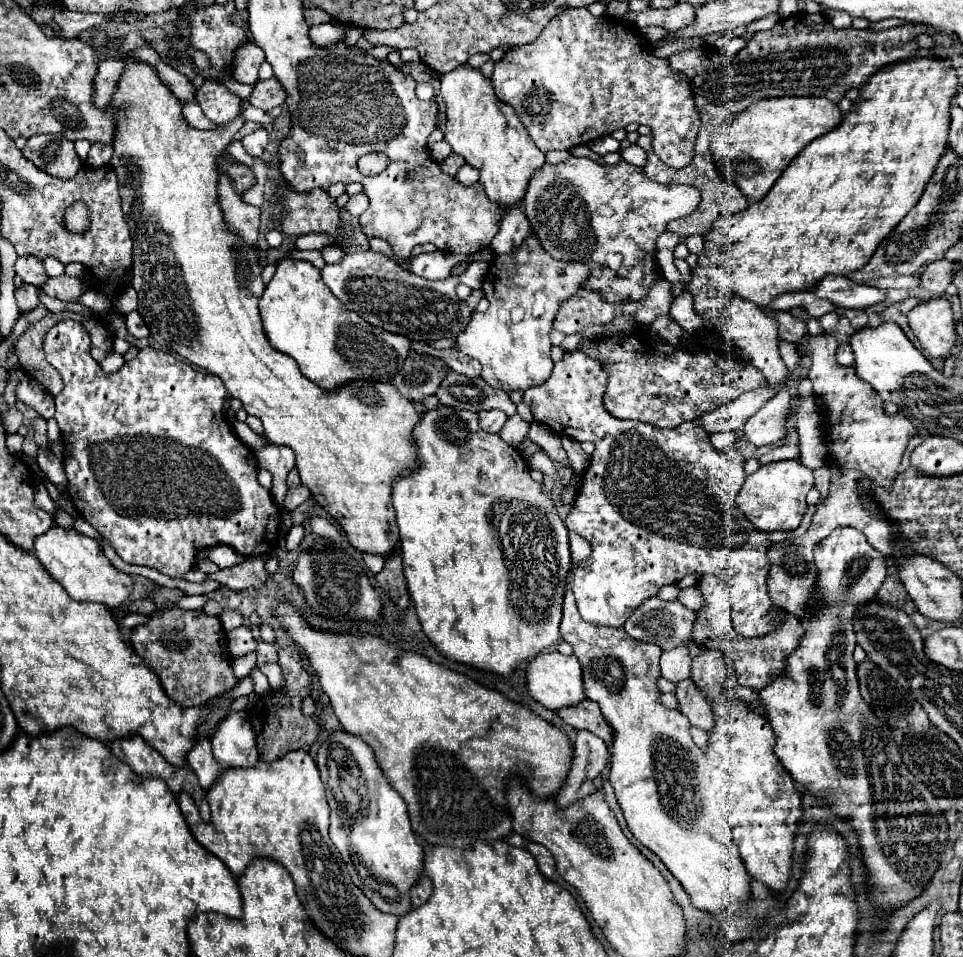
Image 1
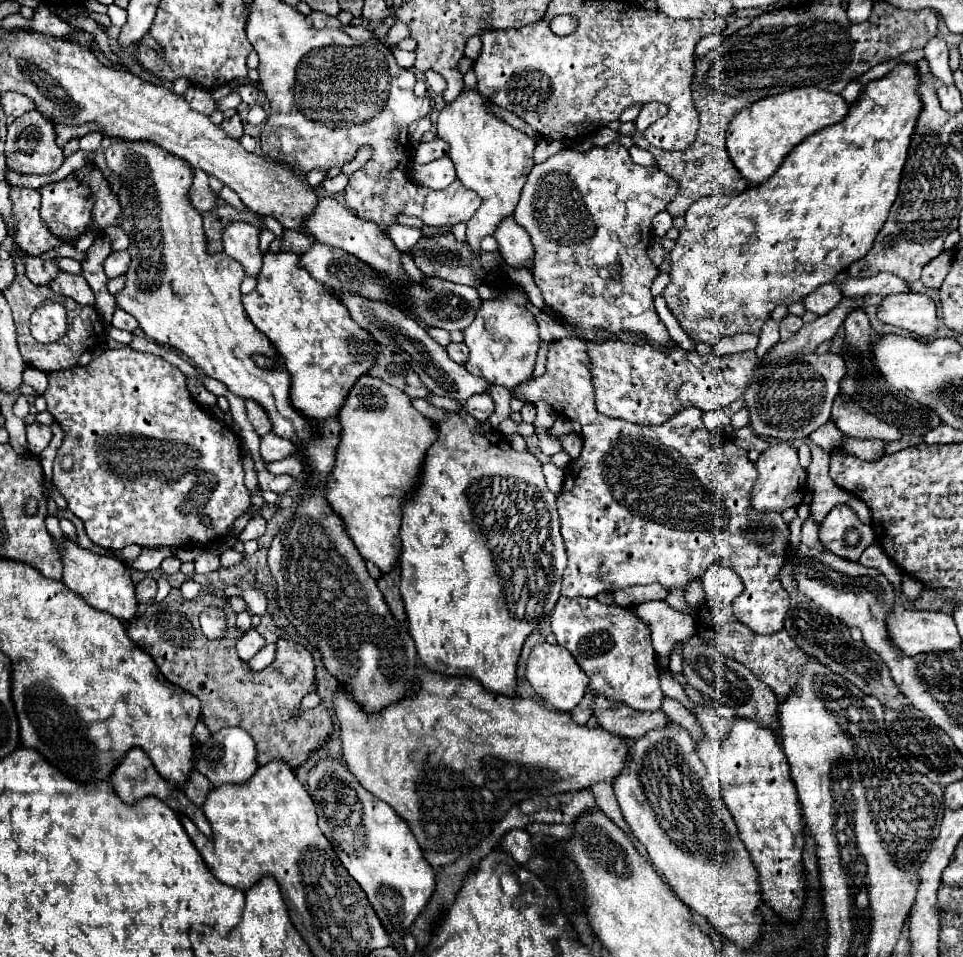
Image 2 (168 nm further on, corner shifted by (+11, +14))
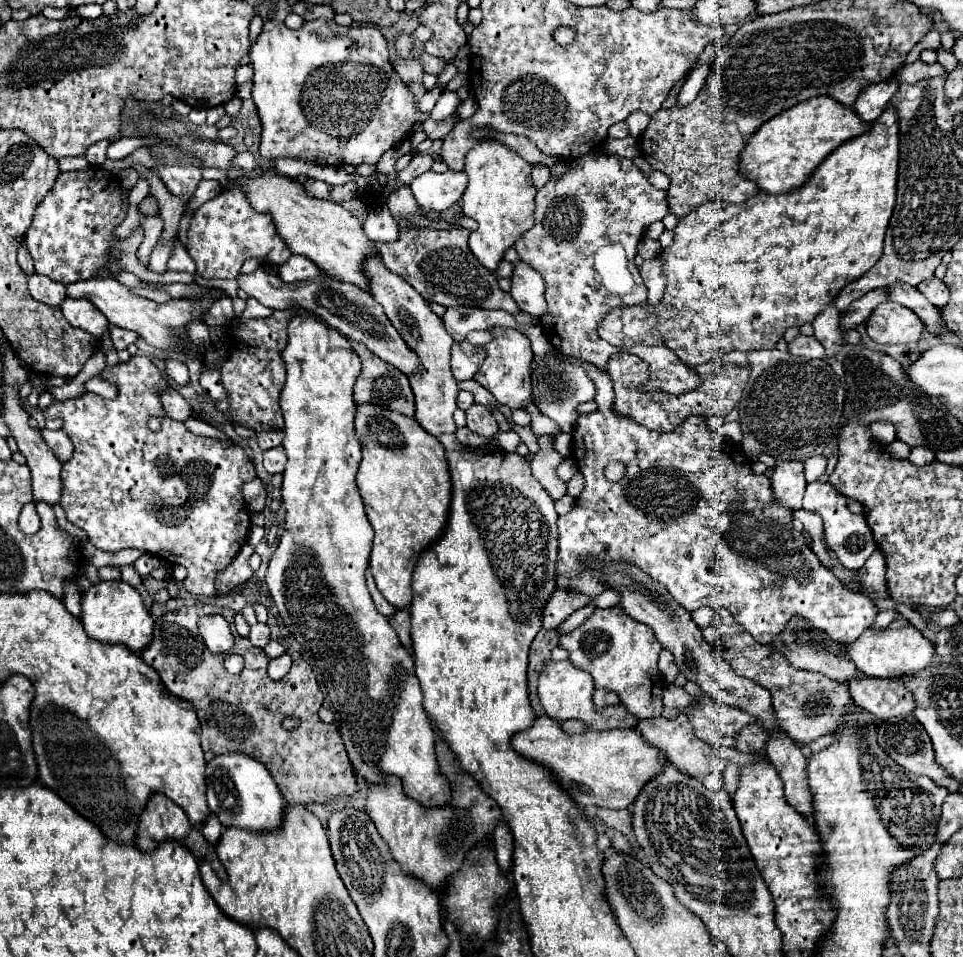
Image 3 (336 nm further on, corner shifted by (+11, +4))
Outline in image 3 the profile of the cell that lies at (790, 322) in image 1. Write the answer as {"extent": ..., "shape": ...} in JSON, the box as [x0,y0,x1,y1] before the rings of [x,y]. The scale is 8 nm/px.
{"extent":[789,334,825,358],"shape":[[[799,334],[791,344],[789,344],[789,352],[803,356],[803,358],[825,358],[825,350],[821,346],[821,342],[815,336],[803,336]]]}

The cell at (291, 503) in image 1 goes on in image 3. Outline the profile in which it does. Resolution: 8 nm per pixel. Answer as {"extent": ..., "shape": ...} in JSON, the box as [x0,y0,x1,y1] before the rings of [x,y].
{"extent":[243,478,267,512],"shape":[[[259,478],[245,482],[243,498],[245,498],[247,508],[249,508],[251,512],[259,512],[259,510],[263,510],[263,508],[265,508],[265,498],[267,498],[265,484],[263,484]]]}

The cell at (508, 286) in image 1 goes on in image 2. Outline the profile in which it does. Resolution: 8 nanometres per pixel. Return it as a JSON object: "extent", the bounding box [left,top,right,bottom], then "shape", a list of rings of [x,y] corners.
{"extent":[463,278,541,390],"shape":[[[503,278],[497,280],[495,288],[499,290],[499,296],[481,302],[475,320],[463,330],[463,342],[469,348],[469,360],[465,368],[473,376],[483,376],[493,384],[501,384],[511,390],[533,376],[541,338],[537,322],[527,310],[527,294]]]}

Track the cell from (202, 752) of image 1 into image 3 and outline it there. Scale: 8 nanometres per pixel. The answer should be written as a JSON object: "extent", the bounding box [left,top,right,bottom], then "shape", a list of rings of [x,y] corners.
{"extent":[201,816,221,844],"shape":[[[209,816],[205,820],[205,824],[201,826],[201,834],[205,836],[205,840],[209,844],[217,844],[219,842],[219,838],[221,838],[221,824],[219,824],[217,816]]]}

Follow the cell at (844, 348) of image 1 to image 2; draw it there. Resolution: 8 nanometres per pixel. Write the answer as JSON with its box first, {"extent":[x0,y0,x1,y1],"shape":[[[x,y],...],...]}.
{"extent":[745,354,845,440],"shape":[[[805,354],[797,358],[779,358],[765,362],[745,390],[745,406],[751,414],[751,426],[761,436],[781,440],[807,438],[813,430],[829,420],[833,398],[839,394],[841,378],[845,376],[845,360],[841,354]]]}

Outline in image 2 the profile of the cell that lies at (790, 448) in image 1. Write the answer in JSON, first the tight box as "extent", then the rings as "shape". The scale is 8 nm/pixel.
{"extent":[733,426,769,453],"shape":[[[751,426],[736,429],[733,432],[733,442],[747,451],[757,450],[762,453],[769,448],[769,443],[757,436]]]}

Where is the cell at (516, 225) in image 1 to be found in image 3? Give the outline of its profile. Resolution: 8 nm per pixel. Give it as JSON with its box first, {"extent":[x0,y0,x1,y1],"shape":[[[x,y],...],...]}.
{"extent":[511,264,547,318],"shape":[[[515,264],[515,272],[511,276],[513,288],[511,296],[519,304],[519,308],[531,316],[541,318],[547,312],[545,304],[545,280],[539,272],[529,268],[529,264]]]}

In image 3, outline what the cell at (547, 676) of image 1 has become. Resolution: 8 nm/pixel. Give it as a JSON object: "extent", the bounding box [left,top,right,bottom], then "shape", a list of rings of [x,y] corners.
{"extent":[539,660,639,732],"shape":[[[561,660],[561,662],[549,662],[545,664],[543,672],[539,674],[539,700],[545,708],[545,714],[555,720],[555,722],[565,722],[565,720],[579,720],[583,722],[589,730],[593,732],[605,732],[605,730],[613,730],[613,728],[635,728],[639,718],[633,716],[631,712],[627,712],[627,708],[623,704],[617,706],[609,706],[609,708],[597,708],[593,704],[593,680],[591,676],[573,666],[569,660]]]}

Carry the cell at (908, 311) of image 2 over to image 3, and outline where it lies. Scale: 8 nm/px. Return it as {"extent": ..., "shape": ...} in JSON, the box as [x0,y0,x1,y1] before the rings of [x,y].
{"extent":[867,300,923,344],"shape":[[[891,300],[879,304],[867,320],[867,334],[877,344],[919,342],[923,328],[923,322],[913,310]]]}

